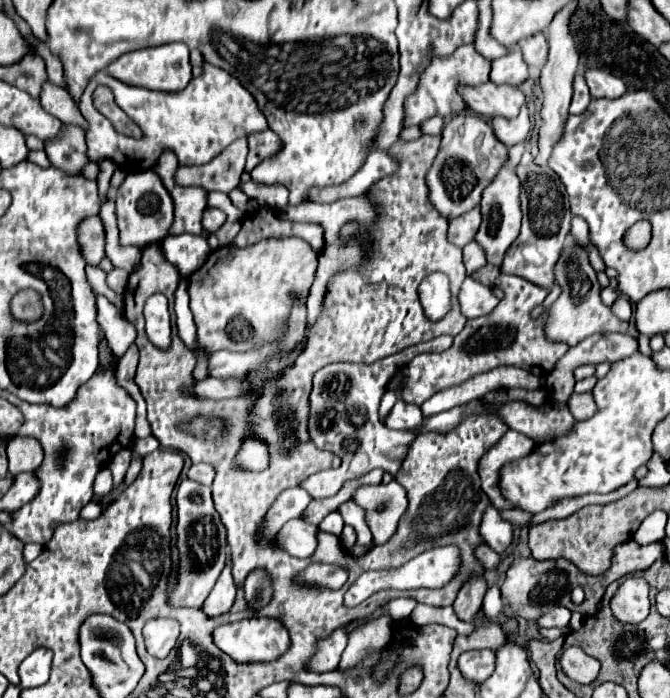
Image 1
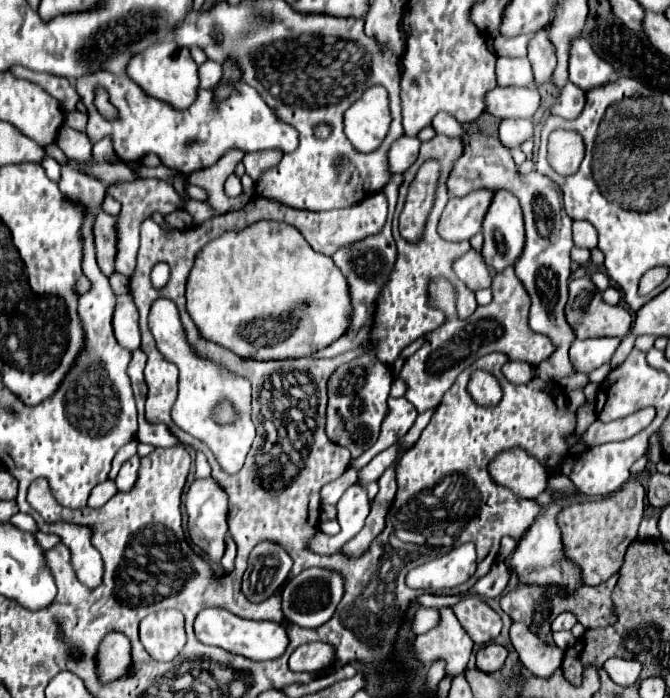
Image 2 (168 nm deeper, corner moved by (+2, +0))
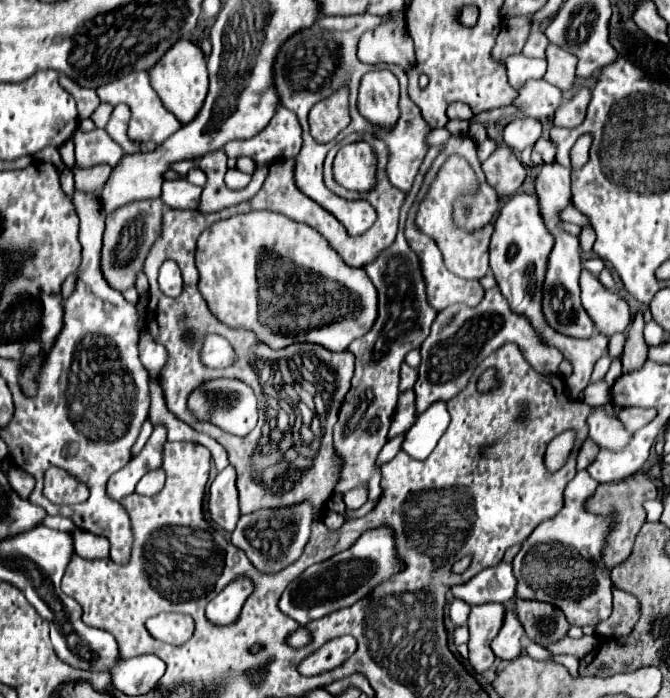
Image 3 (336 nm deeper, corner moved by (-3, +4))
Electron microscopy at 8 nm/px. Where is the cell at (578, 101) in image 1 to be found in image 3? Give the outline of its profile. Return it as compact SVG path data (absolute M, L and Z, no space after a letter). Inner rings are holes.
M583 87L579 93L575 93L567 103L563 103L553 117L553 125L557 127L577 127L587 111L587 105L591 101L591 91Z

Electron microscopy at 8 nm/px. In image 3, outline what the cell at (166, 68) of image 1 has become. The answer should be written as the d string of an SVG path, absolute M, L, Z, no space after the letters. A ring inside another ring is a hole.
M179 39L147 73L149 73L151 87L155 89L155 93L163 101L163 105L175 117L179 117L183 123L189 123L201 109L201 105L207 97L207 87L209 87L203 51L195 43L191 43L187 39Z

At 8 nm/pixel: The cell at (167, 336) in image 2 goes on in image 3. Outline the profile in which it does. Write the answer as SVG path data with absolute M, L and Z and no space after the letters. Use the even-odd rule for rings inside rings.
M207 333L203 341L205 343L201 347L201 363L205 367L209 367L209 369L225 369L225 367L231 367L237 361L237 355L235 355L233 347L223 337Z

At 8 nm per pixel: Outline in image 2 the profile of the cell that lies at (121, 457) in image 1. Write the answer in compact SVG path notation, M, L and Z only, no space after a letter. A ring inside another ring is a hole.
M134 455L132 459L128 459L118 477L116 477L116 485L118 485L118 491L130 491L132 485L136 485L136 477L138 477L138 469L140 469L140 457Z

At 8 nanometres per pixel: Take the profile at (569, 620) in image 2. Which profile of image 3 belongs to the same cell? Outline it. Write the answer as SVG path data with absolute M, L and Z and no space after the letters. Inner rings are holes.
M579 471L565 487L563 509L555 517L539 523L513 559L517 597L553 603L563 609L569 625L577 627L593 627L611 613L613 581L601 561L601 545L611 521L583 509L583 503L595 489L597 481L593 481L587 471Z

